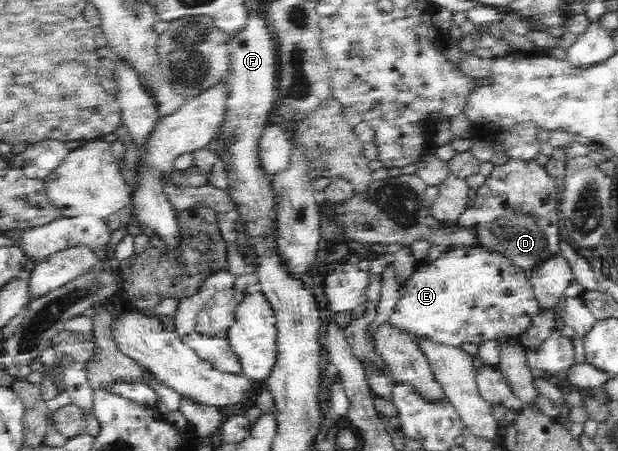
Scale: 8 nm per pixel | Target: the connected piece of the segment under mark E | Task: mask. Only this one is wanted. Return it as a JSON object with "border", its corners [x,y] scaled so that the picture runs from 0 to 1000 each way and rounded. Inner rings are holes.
{"border":[[[744,543],[743,548],[731,548],[731,552],[727,552],[702,579],[683,579],[678,583],[675,603],[652,632],[652,656],[649,656],[649,665],[646,665],[646,672],[639,678],[638,696],[629,705],[628,718],[638,727],[638,732],[649,734],[650,741],[659,741],[667,756],[673,761],[676,761],[678,754],[697,754],[697,758],[704,758],[706,763],[744,772],[752,761],[775,765],[782,754],[804,756],[816,747],[840,749],[840,745],[859,723],[862,705],[874,687],[858,619],[846,603],[841,603],[840,596],[833,596],[833,590],[827,590],[827,574],[804,559],[790,557],[782,548],[752,548],[751,543]]]}

